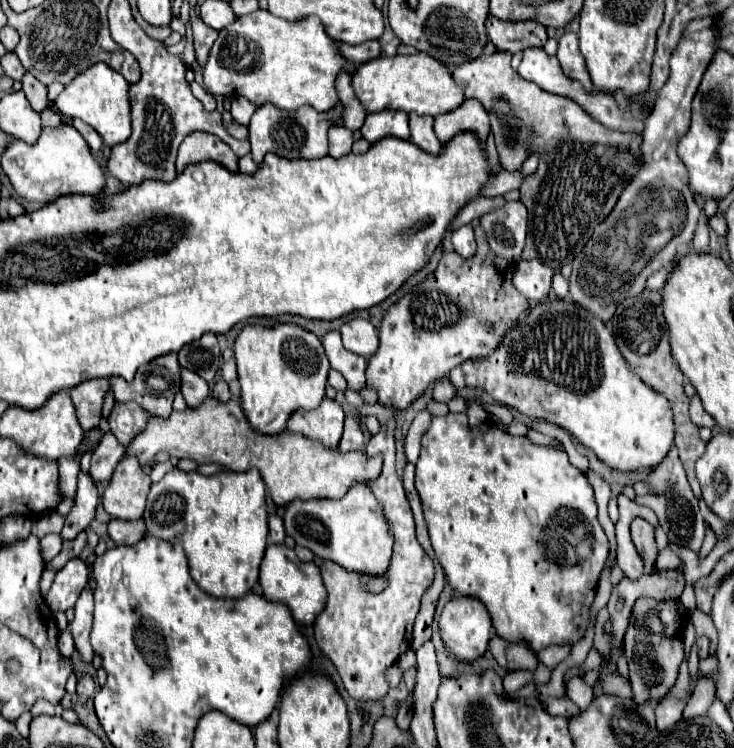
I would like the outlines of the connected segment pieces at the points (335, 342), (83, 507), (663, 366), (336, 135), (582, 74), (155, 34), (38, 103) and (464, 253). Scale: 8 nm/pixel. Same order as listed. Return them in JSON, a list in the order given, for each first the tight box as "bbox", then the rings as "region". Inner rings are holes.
[{"bbox":[322,330,366,390],"region":[[[336,330],[328,332],[322,338],[322,344],[324,344],[326,356],[330,360],[330,366],[334,370],[338,370],[346,378],[348,388],[350,390],[362,390],[364,384],[366,384],[366,378],[364,378],[366,360],[360,358],[360,356],[356,356],[356,354],[350,354],[348,350],[344,350],[340,334]]]},{"bbox":[60,472,98,540],"region":[[[80,472],[74,506],[72,506],[70,514],[66,516],[66,524],[60,532],[60,536],[66,540],[74,540],[78,536],[78,532],[88,528],[88,524],[94,520],[96,506],[98,506],[98,488],[92,482],[92,476],[88,472]]]},{"bbox":[612,290,706,498],"region":[[[644,290],[640,296],[636,296],[628,302],[622,302],[622,306],[616,308],[616,314],[612,318],[612,326],[614,326],[616,344],[618,344],[624,360],[630,364],[630,368],[640,376],[642,382],[646,382],[650,388],[654,388],[656,392],[660,392],[668,398],[672,414],[674,414],[674,426],[676,426],[674,442],[680,450],[680,460],[686,468],[688,482],[690,482],[694,494],[700,498],[700,484],[696,478],[694,464],[704,454],[706,444],[698,436],[698,426],[688,416],[688,402],[690,400],[684,394],[684,374],[680,372],[678,364],[672,360],[672,354],[670,354],[668,330],[666,330],[666,322],[662,316],[662,292]]]},{"bbox":[328,126,354,158],"region":[[[332,126],[328,132],[328,138],[330,138],[330,156],[334,156],[334,158],[346,156],[354,142],[352,132],[344,126]]]},{"bbox":[558,32,592,86],"region":[[[564,32],[558,40],[558,54],[560,66],[564,74],[570,74],[570,78],[576,78],[578,82],[584,82],[584,86],[592,86],[588,68],[584,64],[584,56],[578,50],[578,36],[574,32]]]},{"bbox":[144,22,170,42],"region":[[[148,22],[144,24],[144,30],[152,36],[152,38],[156,38],[156,40],[160,40],[160,42],[164,42],[168,36],[170,36],[170,26],[150,26]]]},{"bbox":[22,74,48,112],"region":[[[24,74],[22,78],[22,92],[26,94],[28,102],[32,104],[32,108],[36,112],[42,112],[48,106],[48,96],[46,96],[46,86],[40,84],[40,80],[36,80],[32,74]]]},{"bbox":[452,226,476,258],"region":[[[462,226],[462,228],[454,230],[452,244],[454,244],[454,250],[462,258],[472,258],[476,254],[476,240],[474,240],[474,232],[470,226]]]}]

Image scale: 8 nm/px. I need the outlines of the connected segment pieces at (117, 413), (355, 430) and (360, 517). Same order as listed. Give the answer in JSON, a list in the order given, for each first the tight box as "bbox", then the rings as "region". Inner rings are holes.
[{"bbox":[108,402,150,446],"region":[[[116,402],[108,422],[110,422],[110,430],[112,434],[124,444],[128,446],[128,442],[132,442],[146,426],[146,420],[150,418],[150,414],[146,410],[142,410],[136,402]]]},{"bbox":[336,414,366,452],"region":[[[348,414],[346,424],[344,424],[344,434],[342,434],[342,440],[340,440],[336,450],[340,450],[340,452],[360,450],[362,452],[364,448],[366,448],[366,440],[364,440],[364,432],[360,428],[360,422],[356,416]]]},{"bbox":[282,484,392,578],"region":[[[354,484],[340,500],[294,500],[286,506],[282,520],[286,534],[292,536],[296,544],[310,548],[316,556],[334,560],[346,570],[366,572],[376,578],[384,576],[392,556],[392,538],[380,504],[370,490],[364,490],[364,484]]]}]

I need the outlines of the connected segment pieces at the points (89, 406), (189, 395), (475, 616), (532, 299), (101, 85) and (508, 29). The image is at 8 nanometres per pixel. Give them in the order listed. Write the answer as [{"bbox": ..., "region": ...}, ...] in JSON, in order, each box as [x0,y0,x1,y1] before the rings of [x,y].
[{"bbox":[70,378,108,430],"region":[[[94,378],[92,382],[82,382],[80,386],[74,386],[70,390],[70,398],[76,406],[76,414],[84,430],[98,426],[106,390],[108,390],[106,378]]]},{"bbox":[180,368,210,408],"region":[[[182,368],[182,382],[180,382],[180,390],[184,394],[184,400],[190,408],[196,408],[202,404],[204,398],[208,398],[210,394],[210,388],[208,384],[204,382],[204,378],[200,378],[194,370],[188,370],[188,368]]]},{"bbox":[440,596,492,662],"region":[[[470,596],[464,598],[452,598],[446,602],[442,614],[440,614],[440,636],[444,646],[458,658],[466,662],[474,662],[478,656],[482,656],[488,648],[490,632],[492,632],[492,620],[486,610],[486,606]]]},{"bbox":[512,260,554,306],"region":[[[522,260],[514,270],[512,284],[522,296],[528,298],[530,306],[534,306],[544,298],[548,298],[552,290],[552,276],[554,270],[542,264],[540,260],[530,260],[530,262]]]},{"bbox":[56,64,130,146],"region":[[[94,64],[86,72],[78,74],[56,98],[56,108],[68,118],[80,118],[90,124],[108,146],[120,144],[130,136],[130,106],[128,106],[128,82],[120,78],[108,64]]]},{"bbox":[486,16,548,54],"region":[[[492,16],[486,22],[486,32],[498,50],[508,50],[512,54],[524,52],[528,48],[542,48],[548,40],[546,28],[536,22],[514,24]]]}]

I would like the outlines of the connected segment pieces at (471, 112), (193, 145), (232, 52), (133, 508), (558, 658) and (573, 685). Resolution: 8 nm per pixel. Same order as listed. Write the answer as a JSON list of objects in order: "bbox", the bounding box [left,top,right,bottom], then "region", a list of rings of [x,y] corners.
[{"bbox":[434,100,490,144],"region":[[[464,100],[462,106],[454,108],[452,112],[438,114],[434,118],[434,132],[442,144],[446,144],[458,132],[464,132],[464,130],[474,130],[484,138],[490,132],[488,112],[484,110],[484,106],[478,100]]]},{"bbox":[176,132,238,172],"region":[[[192,132],[182,140],[182,144],[178,148],[176,170],[182,172],[190,162],[202,162],[202,160],[220,162],[230,172],[238,170],[236,154],[220,138],[216,138],[210,132]]]},{"bbox":[202,10,356,112],"region":[[[256,10],[236,18],[230,28],[218,32],[218,40],[210,48],[202,76],[208,92],[242,96],[256,108],[270,102],[280,110],[294,112],[304,104],[310,104],[316,110],[326,112],[338,102],[334,80],[340,70],[352,74],[356,66],[340,56],[334,40],[326,36],[320,18],[308,16],[290,22],[268,10]]]},{"bbox":[102,458,150,520],"region":[[[122,458],[104,492],[102,504],[106,512],[112,518],[122,520],[142,518],[150,484],[150,476],[142,470],[136,458]]]},{"bbox":[538,644,572,668],"region":[[[560,644],[560,646],[548,646],[544,650],[538,652],[538,660],[542,664],[546,664],[548,668],[556,668],[556,664],[560,664],[562,660],[566,660],[572,652],[572,644]]]},{"bbox":[566,676,594,710],"region":[[[574,676],[574,678],[568,678],[566,682],[566,694],[568,698],[580,708],[580,710],[586,710],[594,698],[592,694],[592,686],[588,686],[580,676]]]}]

